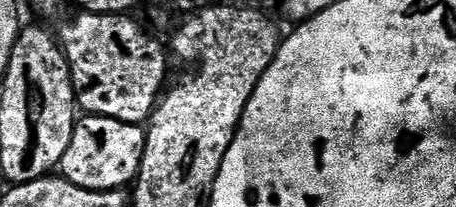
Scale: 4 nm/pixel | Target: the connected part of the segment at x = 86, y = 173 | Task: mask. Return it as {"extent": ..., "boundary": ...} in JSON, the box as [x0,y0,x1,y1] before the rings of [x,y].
{"extent":[61,116,146,191],"boundary":[[[80,116],[75,122],[73,139],[69,139],[69,151],[63,156],[61,176],[69,183],[77,183],[77,187],[93,191],[130,186],[138,178],[146,142],[143,125],[121,123],[108,117]]]}

